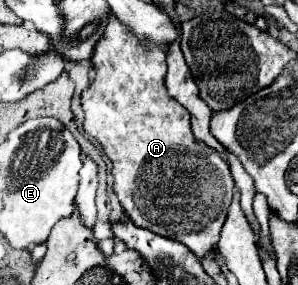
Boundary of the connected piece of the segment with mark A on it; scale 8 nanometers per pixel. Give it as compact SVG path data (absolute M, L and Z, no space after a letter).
M116 16L110 18L110 24L106 26L106 32L104 32L104 38L96 44L94 48L94 56L92 56L92 62L94 62L94 70L96 70L96 78L94 82L90 84L90 88L86 88L82 92L82 108L84 108L84 132L90 136L90 138L96 138L102 146L104 146L104 152L106 156L112 160L112 176L114 176L114 192L118 194L118 200L122 204L122 208L126 210L128 218L138 226L138 228L148 228L150 232L156 232L156 234L162 234L162 236L168 236L172 240L180 240L184 246L188 246L198 258L204 258L204 256L210 256L212 254L212 248L216 248L218 244L218 238L220 238L220 230L224 226L224 220L228 216L228 208L232 204L232 190L234 190L234 180L232 180L232 174L230 174L230 168L228 164L222 160L220 152L216 152L214 148L208 148L204 142L196 140L192 136L192 128L190 128L190 116L188 116L188 110L182 108L174 98L170 98L166 94L166 88L164 88L164 76L166 76L166 54L160 50L160 48L144 48L120 22Z

